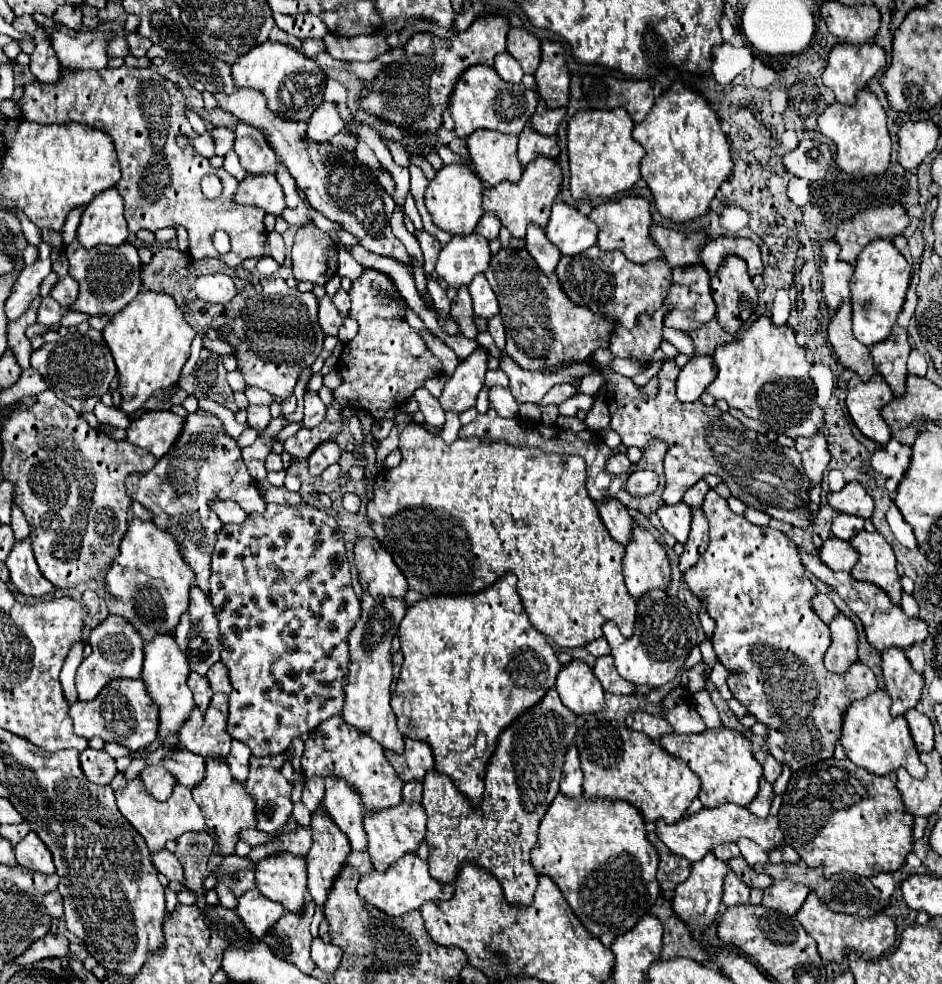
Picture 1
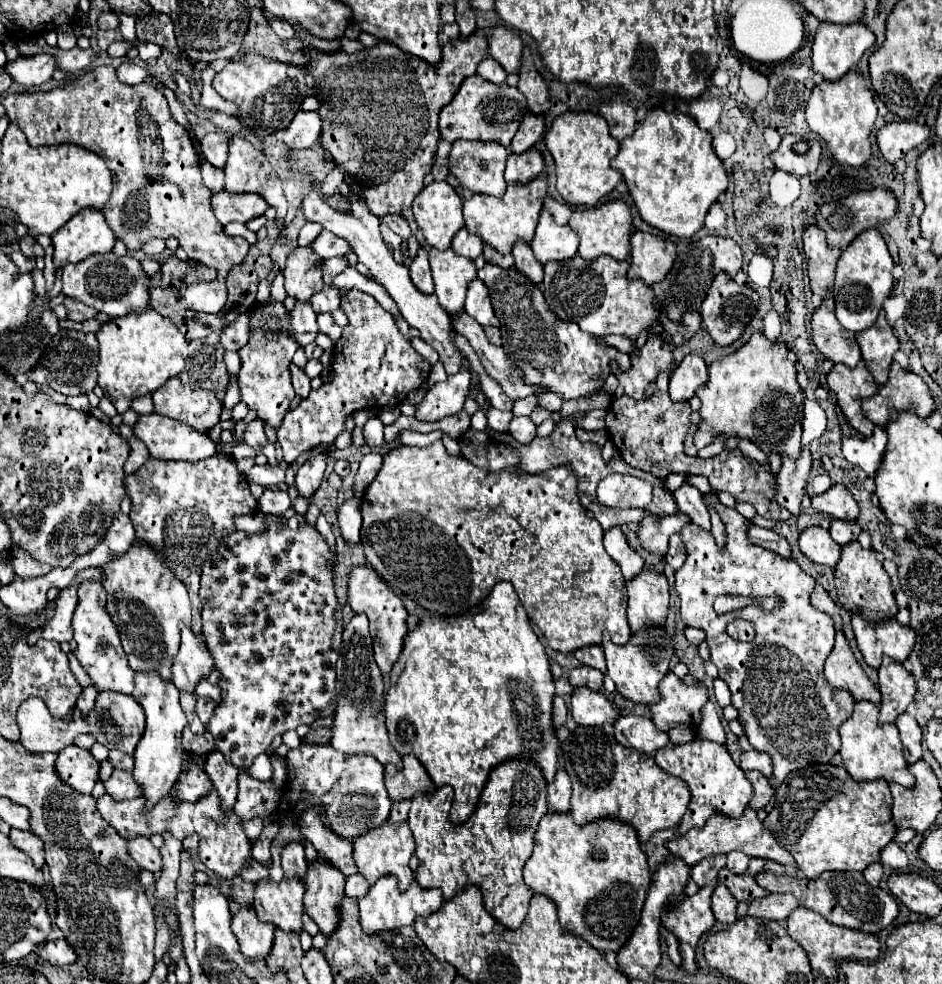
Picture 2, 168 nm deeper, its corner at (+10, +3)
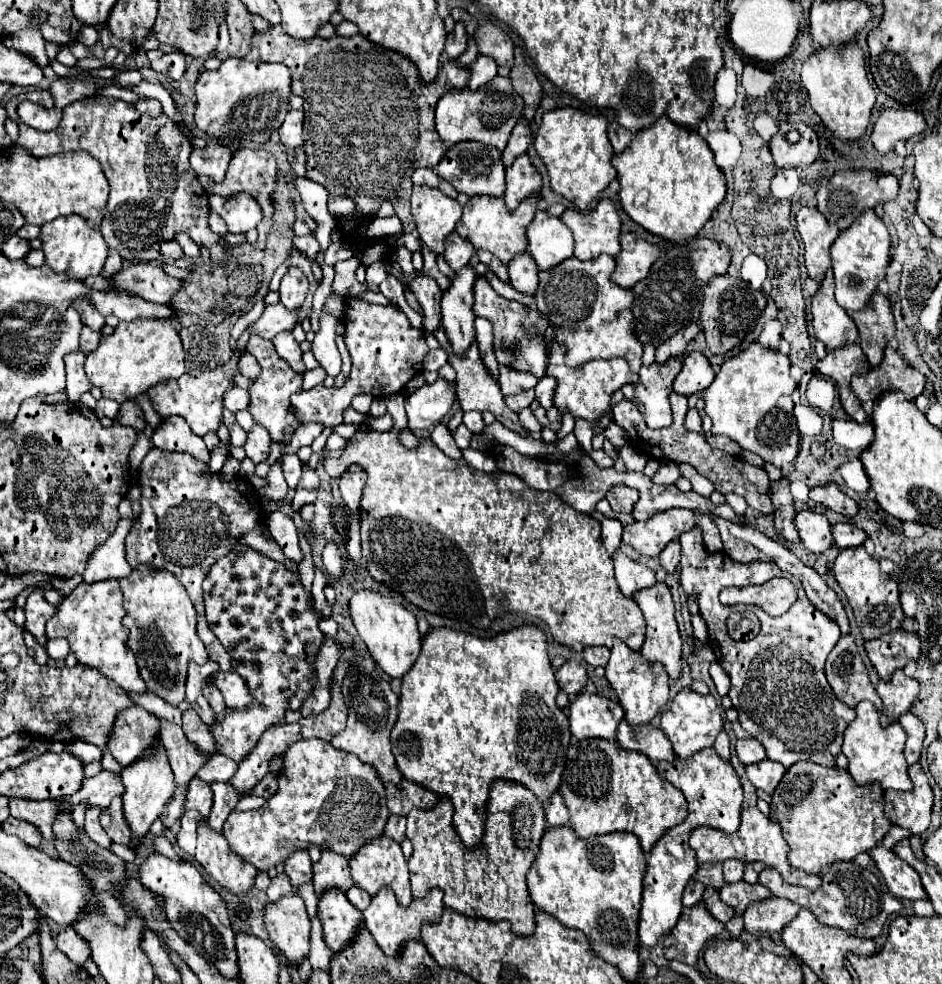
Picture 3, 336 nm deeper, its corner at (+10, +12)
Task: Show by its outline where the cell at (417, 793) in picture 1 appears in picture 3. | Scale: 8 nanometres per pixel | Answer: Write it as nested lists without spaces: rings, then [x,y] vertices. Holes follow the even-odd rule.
[[[390,817],[384,833],[390,835],[394,841],[402,843],[402,839],[406,837],[406,817]]]

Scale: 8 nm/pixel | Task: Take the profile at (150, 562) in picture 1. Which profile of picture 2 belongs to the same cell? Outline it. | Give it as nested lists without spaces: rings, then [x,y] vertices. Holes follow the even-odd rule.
[[[130,546],[130,550],[104,564],[102,566],[106,580],[102,582],[102,586],[108,592],[108,602],[106,602],[106,610],[112,616],[114,626],[120,632],[120,640],[122,640],[122,648],[128,656],[128,664],[134,672],[158,672],[160,678],[172,682],[172,664],[174,664],[174,656],[178,654],[178,646],[180,646],[180,628],[178,624],[184,622],[186,626],[190,626],[190,600],[186,594],[186,586],[182,586],[182,582],[178,582],[178,578],[174,578],[174,574],[170,574],[170,568],[162,566],[162,560],[158,558],[158,554],[154,554],[154,550],[150,550],[150,546]]]

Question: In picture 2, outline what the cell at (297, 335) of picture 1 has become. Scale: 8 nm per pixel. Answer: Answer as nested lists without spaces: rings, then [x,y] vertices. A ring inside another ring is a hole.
[[[268,300],[264,306],[260,306],[252,316],[252,332],[248,344],[240,350],[242,368],[238,374],[240,394],[242,402],[256,412],[256,418],[266,422],[268,426],[276,428],[282,424],[284,414],[290,408],[292,398],[296,396],[292,382],[290,382],[290,362],[298,348],[296,342],[290,342],[290,338],[282,338],[282,318],[286,318],[286,310],[282,302]]]

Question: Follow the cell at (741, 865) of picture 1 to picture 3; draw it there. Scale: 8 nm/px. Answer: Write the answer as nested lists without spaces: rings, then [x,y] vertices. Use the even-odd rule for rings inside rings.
[[[738,881],[738,885],[724,885],[720,889],[720,897],[722,897],[724,903],[728,903],[736,911],[744,913],[744,909],[746,909],[748,903],[768,899],[770,897],[770,891],[764,885],[760,885],[760,883],[746,885],[746,881]]]

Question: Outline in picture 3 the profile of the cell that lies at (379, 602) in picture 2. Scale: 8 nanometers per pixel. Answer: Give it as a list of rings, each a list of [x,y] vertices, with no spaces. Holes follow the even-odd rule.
[[[372,589],[356,591],[348,607],[352,621],[374,661],[390,677],[402,679],[420,655],[420,631],[416,627],[416,617],[392,597],[384,597],[380,591],[372,591]]]

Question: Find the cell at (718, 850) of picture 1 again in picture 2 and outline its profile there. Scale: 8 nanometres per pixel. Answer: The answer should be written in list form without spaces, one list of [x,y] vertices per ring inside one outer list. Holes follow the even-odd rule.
[[[714,856],[714,858],[704,858],[702,862],[698,862],[692,868],[692,880],[698,886],[706,886],[712,882],[718,882],[718,872],[724,868],[726,864],[726,856]]]

